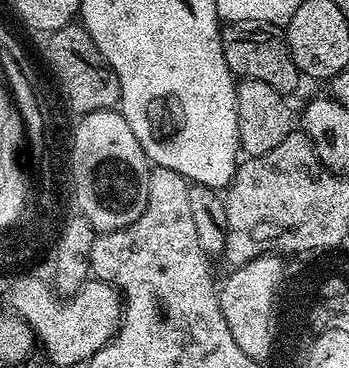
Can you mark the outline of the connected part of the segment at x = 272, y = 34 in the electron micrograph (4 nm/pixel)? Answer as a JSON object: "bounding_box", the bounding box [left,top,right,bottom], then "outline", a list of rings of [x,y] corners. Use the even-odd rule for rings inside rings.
{"bounding_box":[221,23,303,97],"outline":[[[225,23],[221,29],[221,44],[223,57],[227,57],[227,65],[232,69],[234,76],[263,81],[286,97],[292,96],[292,91],[303,82],[303,76],[297,70],[295,61],[291,61],[284,34],[270,23]]]}

